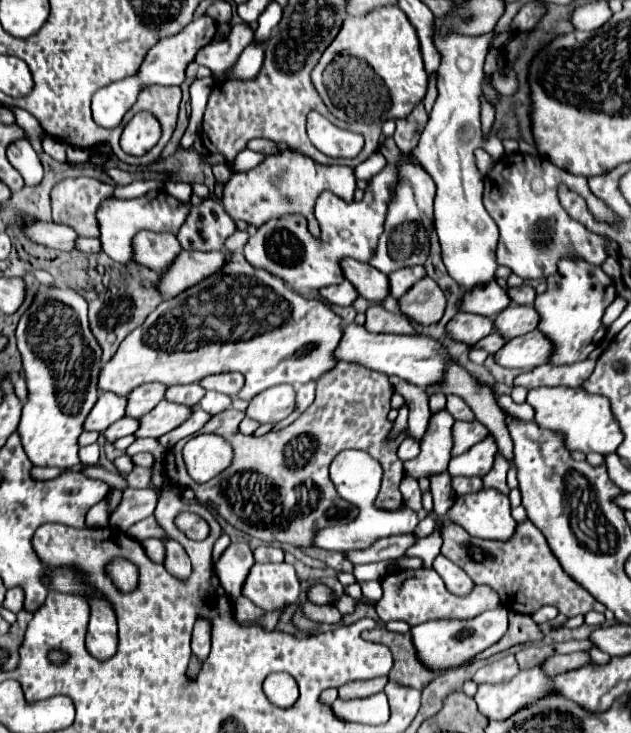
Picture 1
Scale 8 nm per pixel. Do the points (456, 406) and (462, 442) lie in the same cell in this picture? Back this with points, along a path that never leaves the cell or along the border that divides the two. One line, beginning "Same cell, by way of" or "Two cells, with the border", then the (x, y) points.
Two cells, with the border (455, 420), (462, 420), (465, 422), (472, 422), (473, 420), (475, 420)

